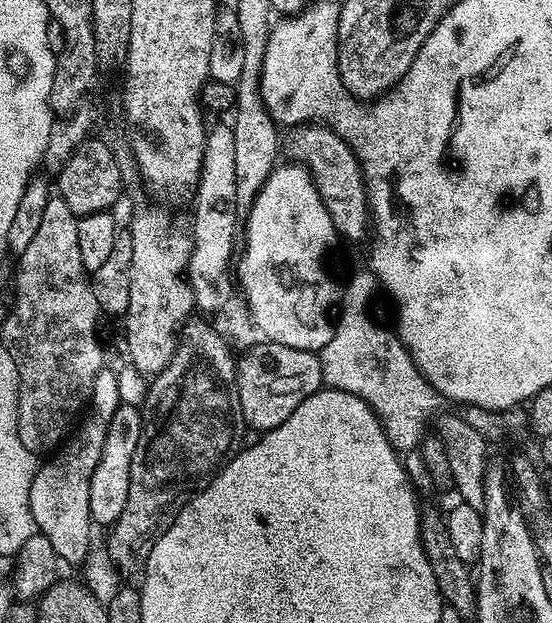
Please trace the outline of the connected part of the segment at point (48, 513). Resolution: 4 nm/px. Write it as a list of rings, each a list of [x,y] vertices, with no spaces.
[[[101,368],[94,380],[90,399],[92,415],[81,426],[79,423],[75,427],[71,437],[47,459],[49,462],[45,466],[44,463],[37,465],[36,475],[30,484],[30,512],[38,533],[50,540],[61,563],[68,565],[69,562],[76,567],[89,557],[88,545],[92,542],[94,531],[90,516],[90,476],[94,476],[94,467],[102,454],[102,444],[106,442],[108,419],[122,404],[120,382],[115,372],[108,369]]]

